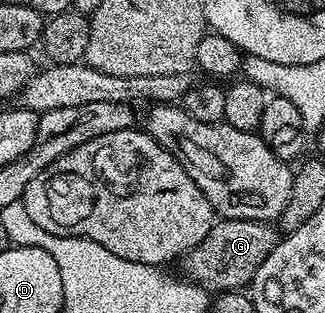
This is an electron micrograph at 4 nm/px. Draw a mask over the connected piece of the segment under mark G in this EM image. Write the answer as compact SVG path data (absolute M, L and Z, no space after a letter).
M218 219L202 242L181 258L181 272L194 284L215 294L242 291L253 281L260 263L272 255L279 240L279 230L273 224L248 219Z

